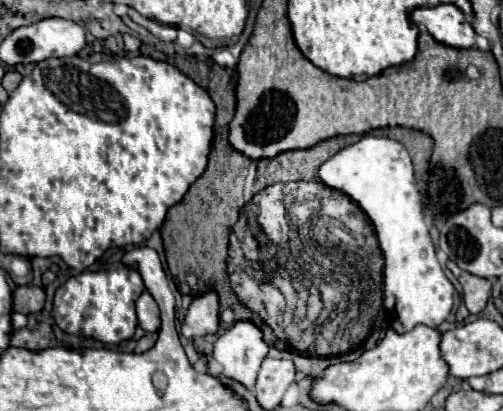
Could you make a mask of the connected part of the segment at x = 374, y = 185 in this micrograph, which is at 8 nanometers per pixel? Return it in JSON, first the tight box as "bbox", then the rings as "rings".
{"bbox":[320,136,454,332],"rings":[[[364,136],[352,146],[342,148],[338,154],[334,154],[330,160],[326,160],[320,166],[320,180],[344,194],[348,194],[352,200],[360,204],[360,208],[366,212],[370,218],[374,232],[378,236],[378,244],[384,257],[383,270],[383,306],[387,310],[389,326],[395,332],[408,332],[418,324],[426,324],[430,328],[440,326],[446,316],[452,310],[452,292],[454,286],[446,278],[434,250],[434,242],[430,238],[430,230],[424,222],[422,214],[422,194],[416,186],[414,178],[414,166],[410,160],[408,150],[404,144],[392,138],[378,138],[378,136]]]}

